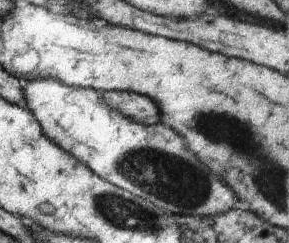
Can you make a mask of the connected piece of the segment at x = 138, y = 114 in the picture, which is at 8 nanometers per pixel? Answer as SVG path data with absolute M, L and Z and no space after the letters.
M105 92L105 102L111 108L117 108L123 116L141 124L155 124L159 120L159 112L155 104L141 94L131 94L131 92Z

